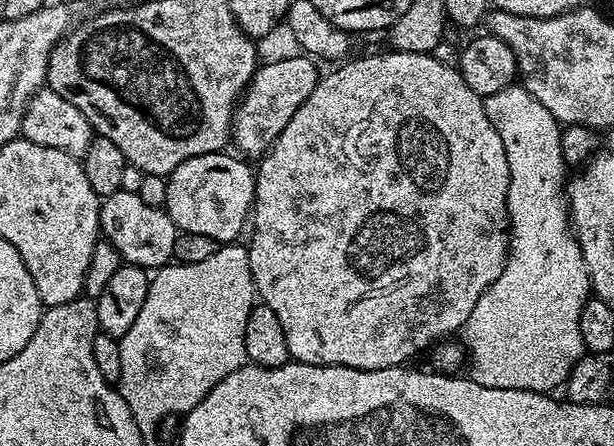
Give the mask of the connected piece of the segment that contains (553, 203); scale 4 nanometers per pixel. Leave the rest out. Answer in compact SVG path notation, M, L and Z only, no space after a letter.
M517 82L484 97L484 102L487 118L491 118L499 138L503 138L503 150L507 154L509 257L503 266L503 274L499 274L483 298L475 302L475 310L471 310L471 318L465 323L463 347L467 353L467 368L469 364L467 376L479 382L479 386L549 394L564 385L575 362L586 355L583 334L579 334L579 314L591 296L589 271L569 219L567 165L561 149L563 128L551 110Z

